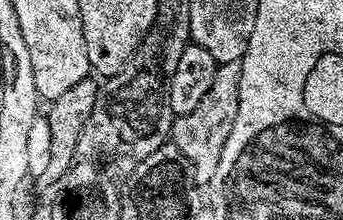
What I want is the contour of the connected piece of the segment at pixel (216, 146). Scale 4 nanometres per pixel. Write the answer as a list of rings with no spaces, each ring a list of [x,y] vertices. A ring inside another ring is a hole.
[[[242,61],[219,64],[217,75],[213,75],[213,84],[209,86],[209,92],[197,102],[197,108],[189,111],[189,115],[181,115],[172,120],[170,144],[175,145],[177,151],[188,161],[194,182],[196,179],[203,185],[210,184],[216,174],[221,150],[225,148],[225,139],[229,139],[229,131],[233,131],[233,123],[237,123],[237,103],[241,103],[242,66]]]

